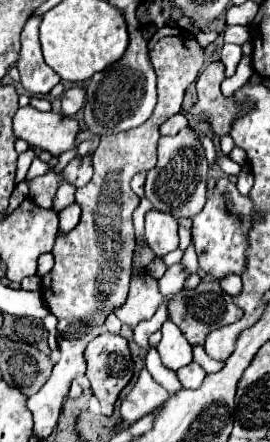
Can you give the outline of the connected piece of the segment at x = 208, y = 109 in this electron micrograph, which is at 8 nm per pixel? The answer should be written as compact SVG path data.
M221 60L211 62L197 78L199 100L195 104L195 114L201 120L205 120L217 136L227 136L233 122L237 118L243 118L245 112L253 110L253 102L249 100L239 102L235 100L235 96L225 98L221 92L223 80L225 80L225 70Z

